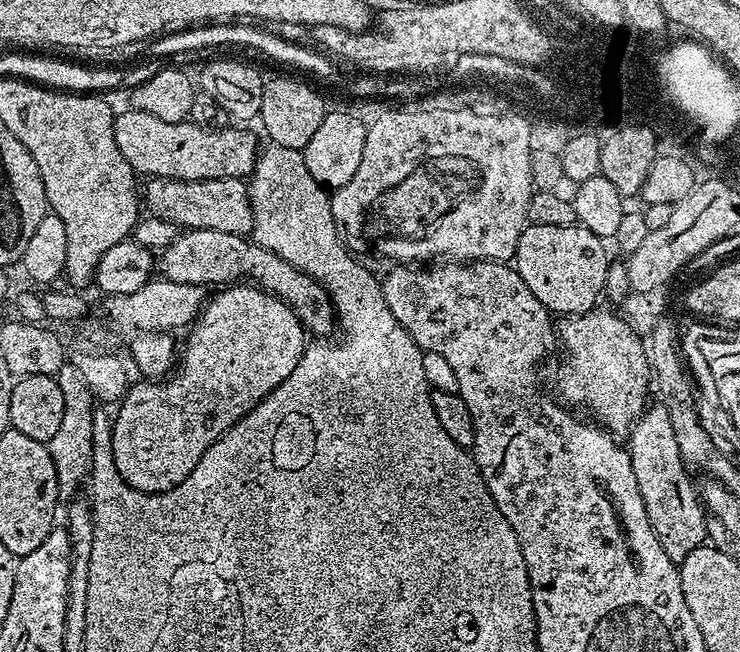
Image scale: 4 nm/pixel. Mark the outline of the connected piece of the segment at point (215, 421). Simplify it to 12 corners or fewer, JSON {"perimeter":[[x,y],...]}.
{"perimeter":[[224,286],[171,375],[133,383],[112,460],[165,492],[286,382],[306,329]]}

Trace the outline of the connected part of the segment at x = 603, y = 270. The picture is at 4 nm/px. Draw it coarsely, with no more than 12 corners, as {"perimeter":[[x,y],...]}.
{"perimeter":[[529,223],[514,257],[564,318],[597,307],[610,257],[580,227]]}

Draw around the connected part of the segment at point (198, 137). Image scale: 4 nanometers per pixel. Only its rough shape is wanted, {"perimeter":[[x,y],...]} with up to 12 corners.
{"perimeter":[[125,110],[118,150],[161,180],[248,178],[247,127]]}

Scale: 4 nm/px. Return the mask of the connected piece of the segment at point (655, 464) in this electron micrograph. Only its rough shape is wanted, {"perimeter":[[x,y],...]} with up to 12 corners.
{"perimeter":[[656,402],[626,437],[642,506],[679,566],[709,521],[670,414]]}

